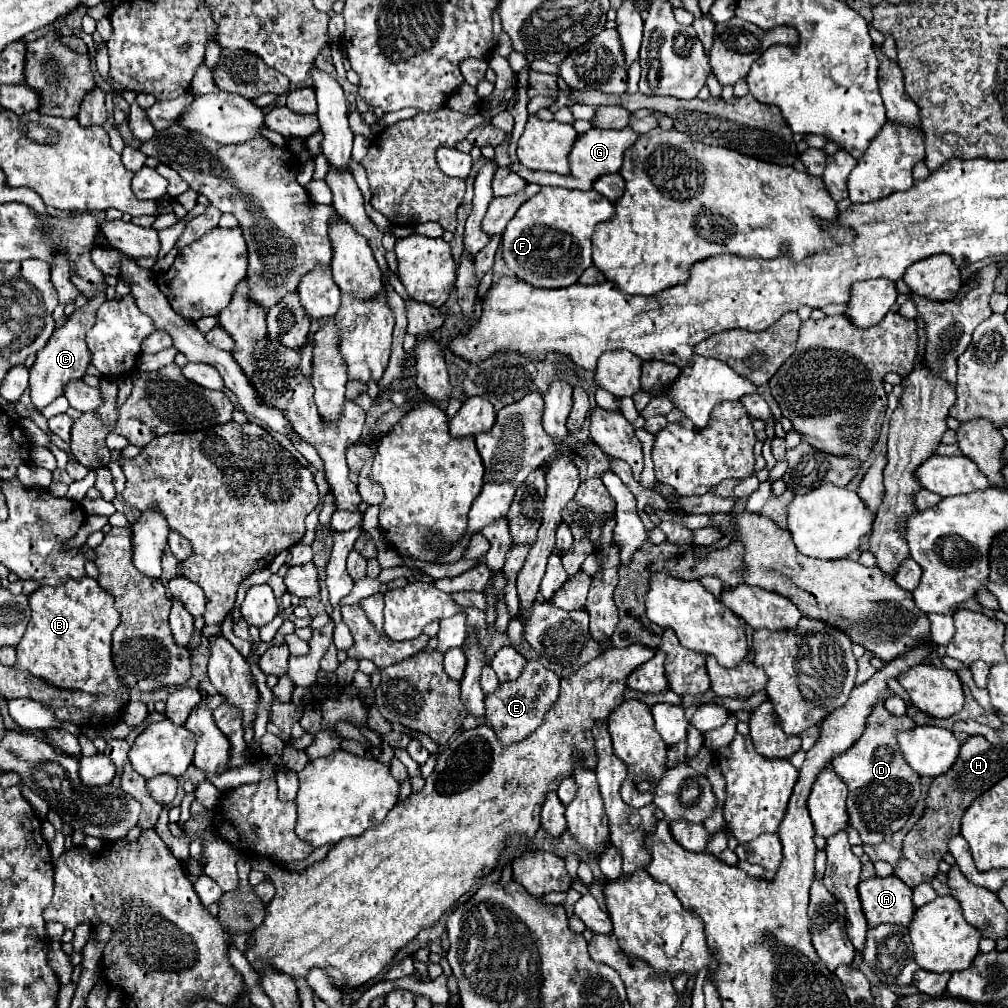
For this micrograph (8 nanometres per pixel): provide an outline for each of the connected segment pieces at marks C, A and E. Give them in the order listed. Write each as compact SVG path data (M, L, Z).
M106 294L90 298L90 302L84 308L78 308L60 328L54 330L46 348L38 352L38 358L34 366L30 368L30 394L32 394L32 404L36 406L36 410L42 410L58 396L64 396L66 384L72 380L80 380L86 374L86 368L90 366L90 352L84 338L96 320L96 310L100 308L104 300L106 300Z
M874 876L860 882L858 896L868 928L876 928L882 922L908 926L916 910L912 906L912 890L896 876Z
M530 660L518 680L504 682L494 694L486 696L486 722L494 732L498 732L496 736L504 746L520 742L542 724L542 718L558 698L558 692L560 678L554 672L546 670L538 660Z

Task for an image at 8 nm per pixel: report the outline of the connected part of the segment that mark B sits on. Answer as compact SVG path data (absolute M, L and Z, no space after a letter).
M94 578L68 580L58 588L42 586L30 594L30 608L32 620L16 646L16 670L32 672L48 686L64 690L116 696L130 692L130 688L122 688L112 662L112 632L120 624L120 614L114 608L114 598Z

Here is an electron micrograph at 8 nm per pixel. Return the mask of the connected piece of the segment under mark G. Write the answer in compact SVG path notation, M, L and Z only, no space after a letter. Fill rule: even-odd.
M626 126L624 130L598 130L592 128L584 134L580 134L574 142L574 148L570 150L570 174L568 176L560 176L560 174L550 174L550 172L534 172L524 168L520 162L510 164L508 168L512 172L516 172L518 176L522 176L522 180L526 182L536 182L540 186L560 186L560 188L576 188L576 190L590 190L592 182L602 176L602 174L612 174L618 172L618 168L622 166L622 154L626 148L630 148L634 144L634 140L638 138L638 134Z

